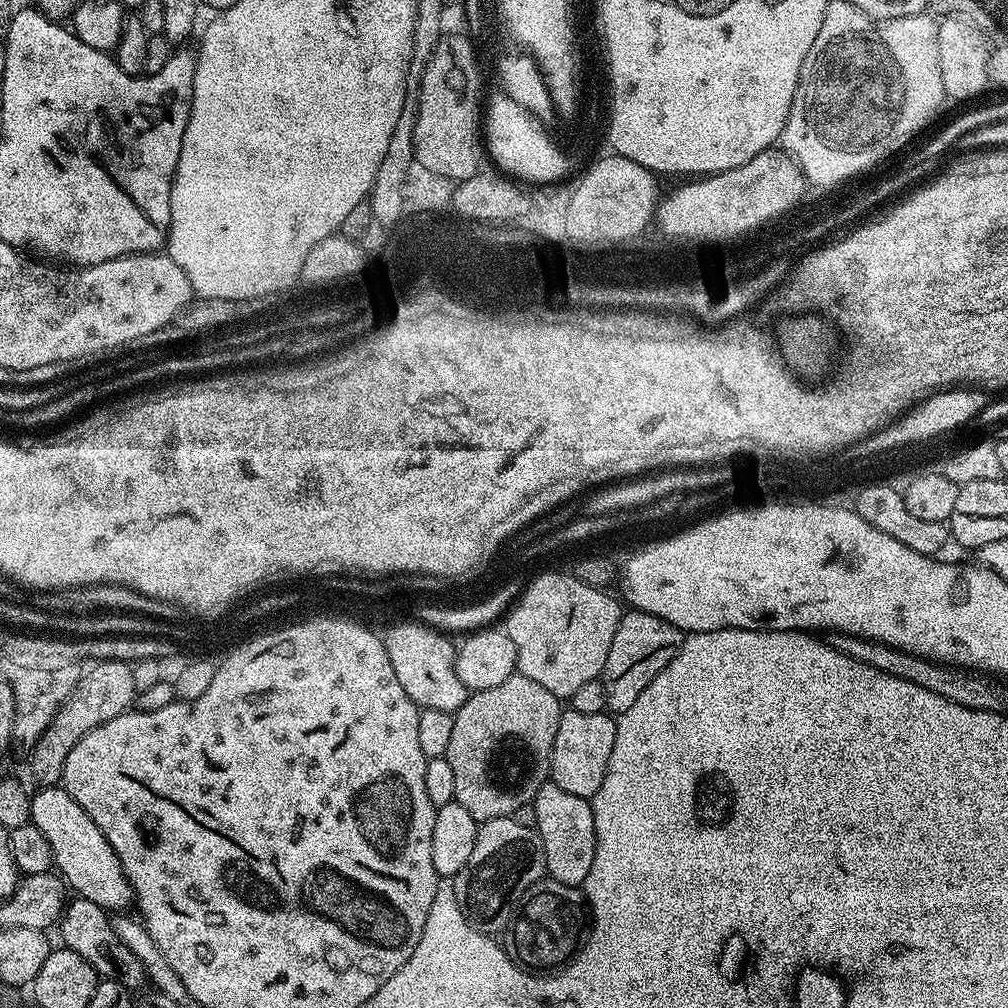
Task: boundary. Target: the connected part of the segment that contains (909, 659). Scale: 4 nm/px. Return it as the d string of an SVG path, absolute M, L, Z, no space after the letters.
M838 634L833 637L832 644L840 652L846 653L855 660L882 670L882 674L890 674L894 678L914 682L914 686L922 686L922 690L930 690L930 694L942 694L942 698L950 698L950 702L958 702L967 708L990 712L999 709L1000 703L1004 700L1003 694L994 685L984 681L987 679L983 675L973 674L968 670L961 670L947 664L935 664L932 660L906 654L902 650L879 644L875 640L865 640L864 637Z

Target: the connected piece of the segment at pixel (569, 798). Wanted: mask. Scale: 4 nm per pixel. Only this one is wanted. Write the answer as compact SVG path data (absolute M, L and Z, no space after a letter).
M551 782L540 787L538 794L533 798L534 814L538 814L536 831L540 834L542 850L544 851L544 871L549 877L562 882L571 888L580 888L584 883L586 874L590 874L590 866L594 862L594 846L596 835L594 834L594 814L591 803L585 797L578 794L570 794Z

